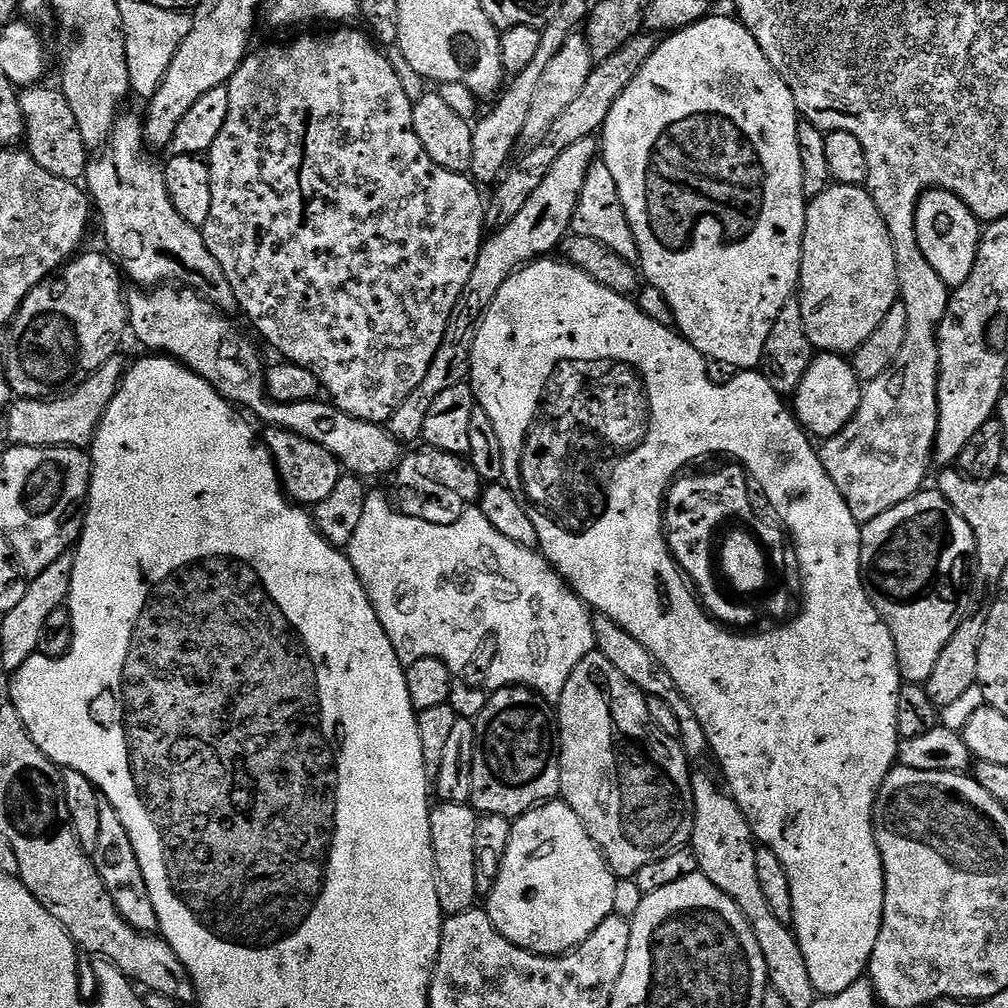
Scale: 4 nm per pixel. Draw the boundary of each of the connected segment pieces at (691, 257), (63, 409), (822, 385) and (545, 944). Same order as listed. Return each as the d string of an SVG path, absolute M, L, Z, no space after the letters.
M709 14L688 28L671 33L664 41L652 49L650 58L642 70L622 90L622 98L614 102L614 110L606 118L602 129L602 159L610 166L614 182L618 182L618 194L634 230L638 242L640 259L639 271L651 287L657 288L670 302L675 331L684 337L684 341L694 350L698 350L709 362L717 360L720 364L729 364L732 370L756 370L761 367L766 350L766 342L772 338L772 331L777 320L785 315L784 307L788 299L795 297L800 282L800 255L804 245L804 227L808 205L802 190L802 158L798 154L798 113L796 103L786 86L786 82L770 66L766 54L750 34L745 24L739 19L728 16Z
M119 355L111 356L98 371L91 373L81 383L80 387L61 395L59 398L47 400L21 400L17 399L9 407L6 413L8 419L8 444L18 448L82 448L87 449L91 445L100 421L104 418L104 412L110 406L110 402L116 397L120 388L120 381L126 371L126 364L120 361Z
M820 352L813 355L812 365L806 370L800 388L794 394L794 415L799 420L801 428L813 437L836 436L854 418L860 405L861 391L862 381L843 355Z
M549 802L515 817L506 850L499 857L500 873L492 884L486 911L490 922L514 946L536 956L563 956L580 947L607 916L618 908L618 880L604 858L600 847L592 841L586 826L563 802Z

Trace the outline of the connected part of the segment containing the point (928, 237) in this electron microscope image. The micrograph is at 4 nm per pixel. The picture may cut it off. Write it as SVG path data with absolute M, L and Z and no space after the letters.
M933 190L921 196L916 207L916 237L918 246L926 258L931 275L942 278L942 282L954 290L970 278L970 270L974 270L974 258L978 254L978 246L982 235L981 221L952 192Z

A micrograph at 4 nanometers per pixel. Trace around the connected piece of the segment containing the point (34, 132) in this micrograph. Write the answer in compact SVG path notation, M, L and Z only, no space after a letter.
M28 86L20 92L26 151L42 170L50 170L50 174L63 180L83 181L90 163L90 149L82 142L82 130L78 130L78 121L70 111L70 102L63 91L59 87L44 87Z

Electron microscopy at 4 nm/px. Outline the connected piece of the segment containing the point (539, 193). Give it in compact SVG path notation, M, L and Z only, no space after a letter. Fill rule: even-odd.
M593 137L582 138L582 142L574 142L567 150L562 150L562 155L550 166L550 174L542 178L538 190L530 194L526 206L518 210L514 222L510 226L502 226L480 245L478 262L474 262L474 274L470 274L470 282L466 282L466 290L462 290L462 298L452 311L450 322L446 326L446 334L442 338L442 346L438 346L438 354L434 354L434 362L430 362L430 370L426 378L394 410L394 414L386 422L388 433L400 441L401 445L412 446L415 440L419 441L424 434L426 426L426 413L434 403L434 398L442 394L442 390L450 390L450 386L458 386L469 379L471 370L471 346L475 340L477 325L488 307L494 302L498 290L521 268L529 265L534 260L547 257L555 253L569 235L574 210L578 206L578 198L582 194L582 182L586 182L586 170L598 159L598 144Z

